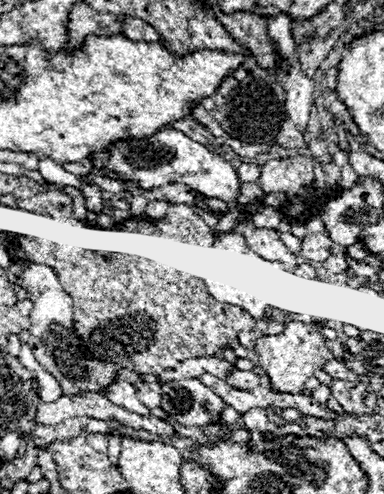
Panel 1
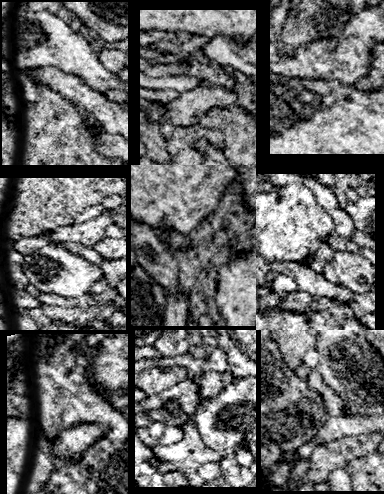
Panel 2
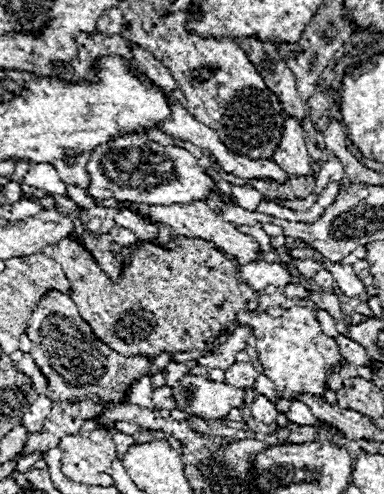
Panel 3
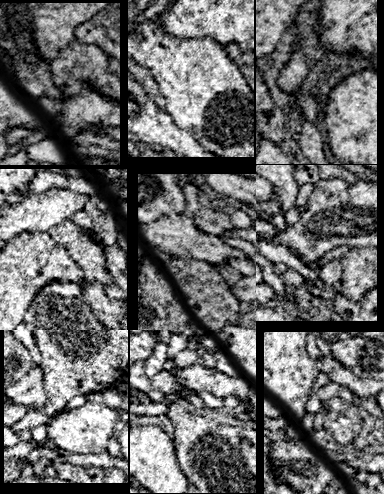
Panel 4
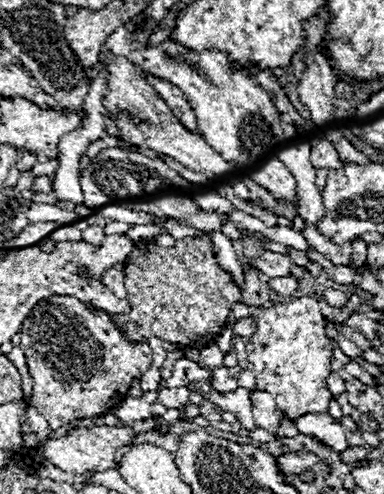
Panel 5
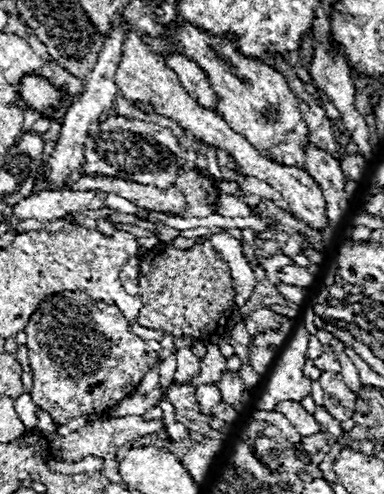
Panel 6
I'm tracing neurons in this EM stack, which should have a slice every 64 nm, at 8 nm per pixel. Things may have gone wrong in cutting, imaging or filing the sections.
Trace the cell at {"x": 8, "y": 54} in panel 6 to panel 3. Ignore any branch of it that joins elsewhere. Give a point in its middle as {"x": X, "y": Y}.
{"x": 77, "y": 13}

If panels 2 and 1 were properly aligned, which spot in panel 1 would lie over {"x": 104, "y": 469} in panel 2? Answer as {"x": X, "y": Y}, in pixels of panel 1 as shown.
{"x": 231, "y": 97}

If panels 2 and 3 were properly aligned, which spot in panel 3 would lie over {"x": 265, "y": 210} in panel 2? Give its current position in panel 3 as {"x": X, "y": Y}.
{"x": 271, "y": 334}

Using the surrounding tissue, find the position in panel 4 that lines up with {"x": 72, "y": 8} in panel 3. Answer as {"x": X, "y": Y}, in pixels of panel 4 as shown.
{"x": 52, "y": 11}

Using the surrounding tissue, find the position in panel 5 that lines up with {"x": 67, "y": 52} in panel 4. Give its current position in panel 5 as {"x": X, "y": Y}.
{"x": 97, "y": 61}

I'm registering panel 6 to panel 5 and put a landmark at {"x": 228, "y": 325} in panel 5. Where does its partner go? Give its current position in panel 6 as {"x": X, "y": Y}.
{"x": 231, "y": 319}

